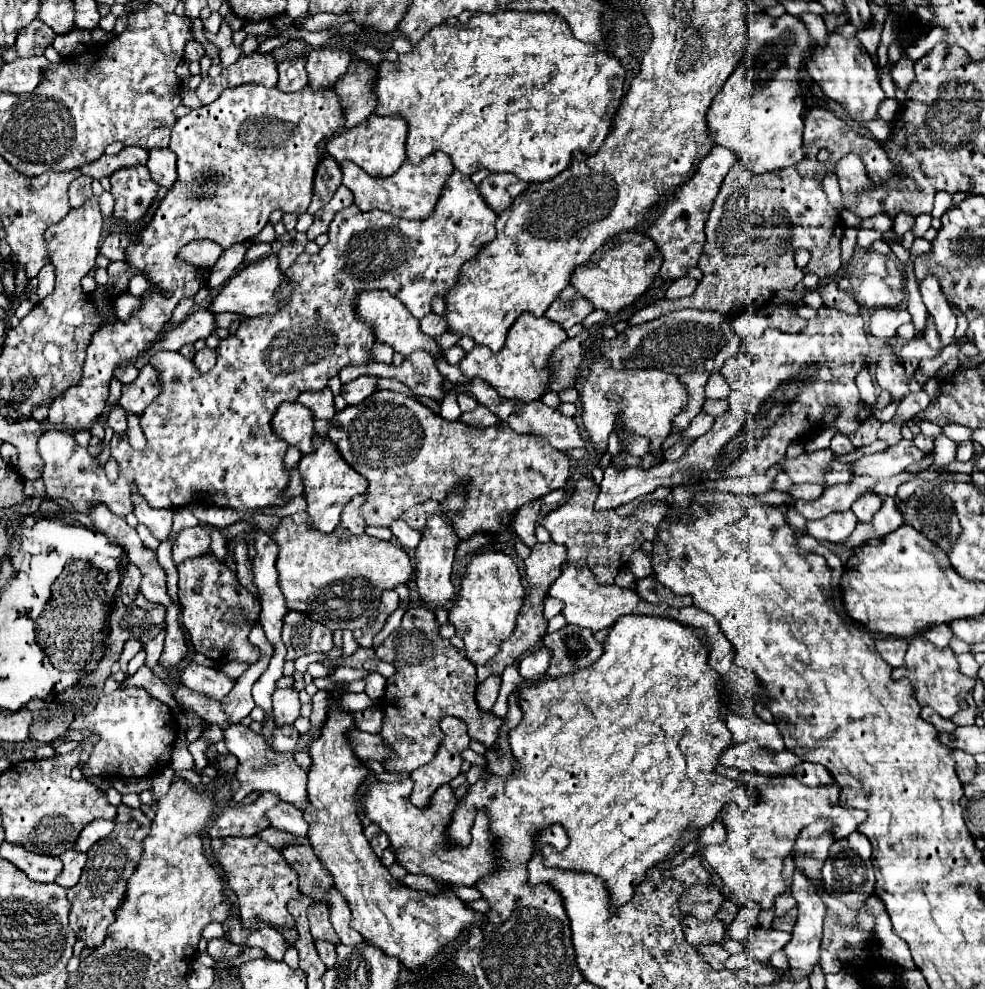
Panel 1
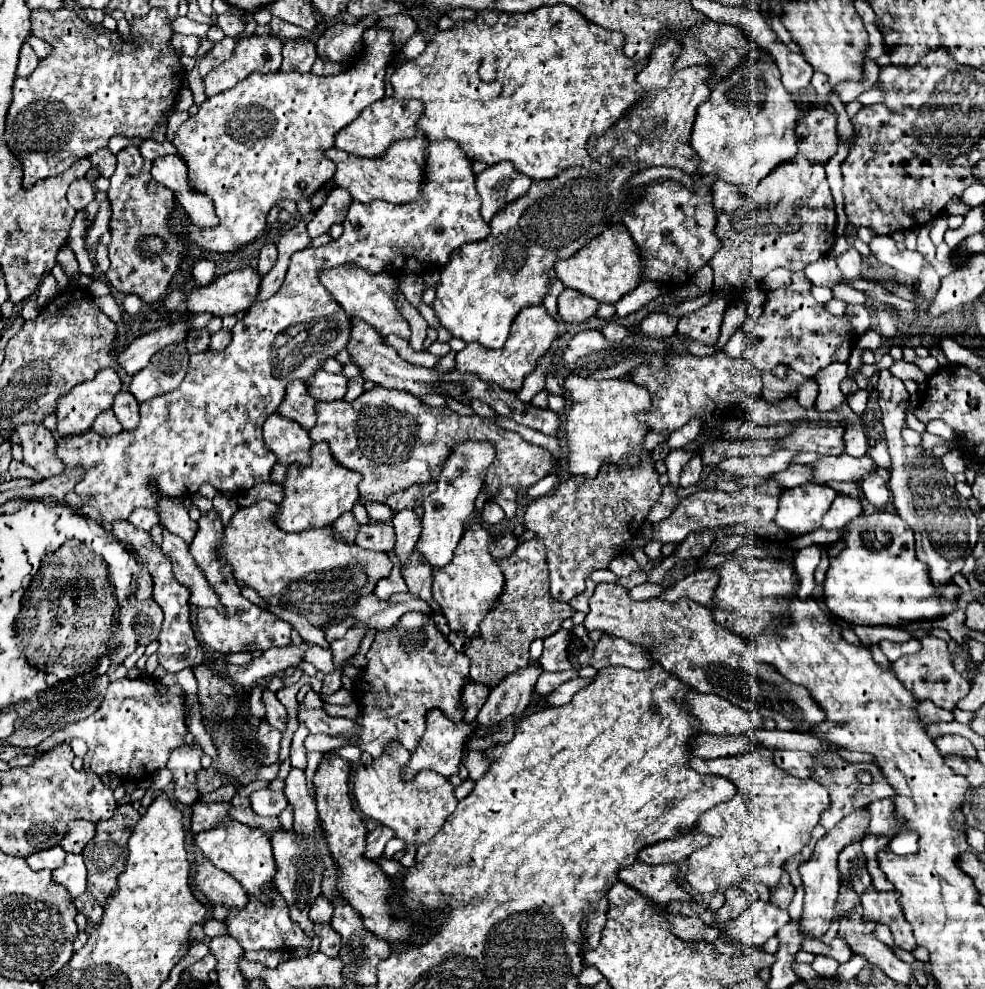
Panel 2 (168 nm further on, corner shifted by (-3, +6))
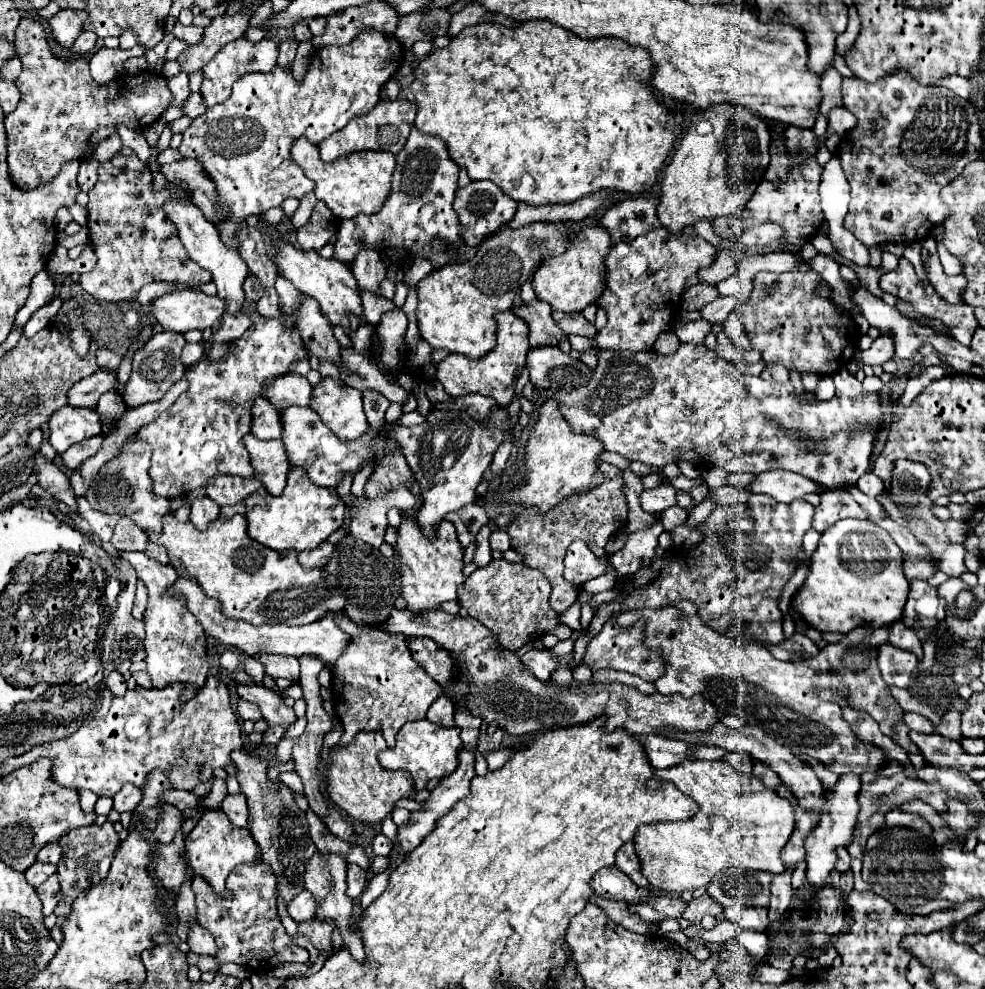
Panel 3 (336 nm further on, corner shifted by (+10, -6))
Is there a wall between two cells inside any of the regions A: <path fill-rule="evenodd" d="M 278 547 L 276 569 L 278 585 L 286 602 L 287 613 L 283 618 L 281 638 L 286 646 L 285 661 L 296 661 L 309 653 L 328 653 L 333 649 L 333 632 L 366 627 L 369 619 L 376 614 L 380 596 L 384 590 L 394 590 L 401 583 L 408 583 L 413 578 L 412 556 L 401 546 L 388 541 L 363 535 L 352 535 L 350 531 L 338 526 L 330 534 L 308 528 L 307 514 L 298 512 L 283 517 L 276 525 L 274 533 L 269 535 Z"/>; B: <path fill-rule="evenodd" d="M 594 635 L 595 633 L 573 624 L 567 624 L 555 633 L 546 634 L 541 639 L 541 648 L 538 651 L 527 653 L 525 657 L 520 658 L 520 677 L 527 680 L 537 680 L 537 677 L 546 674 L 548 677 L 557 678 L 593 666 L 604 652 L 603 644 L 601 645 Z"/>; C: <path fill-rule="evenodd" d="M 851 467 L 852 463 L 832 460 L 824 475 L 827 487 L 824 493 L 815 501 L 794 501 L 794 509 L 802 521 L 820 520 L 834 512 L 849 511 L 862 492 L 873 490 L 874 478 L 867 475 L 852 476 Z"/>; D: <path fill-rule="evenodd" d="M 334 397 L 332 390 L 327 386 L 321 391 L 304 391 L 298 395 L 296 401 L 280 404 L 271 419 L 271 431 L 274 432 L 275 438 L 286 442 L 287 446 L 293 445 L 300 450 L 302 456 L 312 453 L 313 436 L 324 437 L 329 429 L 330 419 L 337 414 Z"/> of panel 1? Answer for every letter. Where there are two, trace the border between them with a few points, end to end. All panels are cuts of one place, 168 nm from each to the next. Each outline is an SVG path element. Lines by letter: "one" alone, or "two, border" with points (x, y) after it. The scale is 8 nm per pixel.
A: two, border (287, 611), (295, 610), (302, 612), (311, 620), (320, 622), (332, 632)
B: two, border (541, 645), (544, 645), (550, 652), (549, 663), (545, 673)
C: two, border (852, 476), (847, 482), (836, 483), (827, 488)
D: two, border (295, 401), (301, 403), (310, 412), (315, 434)

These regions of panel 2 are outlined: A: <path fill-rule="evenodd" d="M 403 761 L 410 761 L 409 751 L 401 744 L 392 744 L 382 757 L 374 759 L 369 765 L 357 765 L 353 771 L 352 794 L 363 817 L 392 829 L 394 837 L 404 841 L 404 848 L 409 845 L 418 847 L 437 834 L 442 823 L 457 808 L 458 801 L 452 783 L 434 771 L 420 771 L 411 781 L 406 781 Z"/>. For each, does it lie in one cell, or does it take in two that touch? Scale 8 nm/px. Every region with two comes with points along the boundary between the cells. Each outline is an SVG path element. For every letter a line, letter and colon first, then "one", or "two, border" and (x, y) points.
A: one

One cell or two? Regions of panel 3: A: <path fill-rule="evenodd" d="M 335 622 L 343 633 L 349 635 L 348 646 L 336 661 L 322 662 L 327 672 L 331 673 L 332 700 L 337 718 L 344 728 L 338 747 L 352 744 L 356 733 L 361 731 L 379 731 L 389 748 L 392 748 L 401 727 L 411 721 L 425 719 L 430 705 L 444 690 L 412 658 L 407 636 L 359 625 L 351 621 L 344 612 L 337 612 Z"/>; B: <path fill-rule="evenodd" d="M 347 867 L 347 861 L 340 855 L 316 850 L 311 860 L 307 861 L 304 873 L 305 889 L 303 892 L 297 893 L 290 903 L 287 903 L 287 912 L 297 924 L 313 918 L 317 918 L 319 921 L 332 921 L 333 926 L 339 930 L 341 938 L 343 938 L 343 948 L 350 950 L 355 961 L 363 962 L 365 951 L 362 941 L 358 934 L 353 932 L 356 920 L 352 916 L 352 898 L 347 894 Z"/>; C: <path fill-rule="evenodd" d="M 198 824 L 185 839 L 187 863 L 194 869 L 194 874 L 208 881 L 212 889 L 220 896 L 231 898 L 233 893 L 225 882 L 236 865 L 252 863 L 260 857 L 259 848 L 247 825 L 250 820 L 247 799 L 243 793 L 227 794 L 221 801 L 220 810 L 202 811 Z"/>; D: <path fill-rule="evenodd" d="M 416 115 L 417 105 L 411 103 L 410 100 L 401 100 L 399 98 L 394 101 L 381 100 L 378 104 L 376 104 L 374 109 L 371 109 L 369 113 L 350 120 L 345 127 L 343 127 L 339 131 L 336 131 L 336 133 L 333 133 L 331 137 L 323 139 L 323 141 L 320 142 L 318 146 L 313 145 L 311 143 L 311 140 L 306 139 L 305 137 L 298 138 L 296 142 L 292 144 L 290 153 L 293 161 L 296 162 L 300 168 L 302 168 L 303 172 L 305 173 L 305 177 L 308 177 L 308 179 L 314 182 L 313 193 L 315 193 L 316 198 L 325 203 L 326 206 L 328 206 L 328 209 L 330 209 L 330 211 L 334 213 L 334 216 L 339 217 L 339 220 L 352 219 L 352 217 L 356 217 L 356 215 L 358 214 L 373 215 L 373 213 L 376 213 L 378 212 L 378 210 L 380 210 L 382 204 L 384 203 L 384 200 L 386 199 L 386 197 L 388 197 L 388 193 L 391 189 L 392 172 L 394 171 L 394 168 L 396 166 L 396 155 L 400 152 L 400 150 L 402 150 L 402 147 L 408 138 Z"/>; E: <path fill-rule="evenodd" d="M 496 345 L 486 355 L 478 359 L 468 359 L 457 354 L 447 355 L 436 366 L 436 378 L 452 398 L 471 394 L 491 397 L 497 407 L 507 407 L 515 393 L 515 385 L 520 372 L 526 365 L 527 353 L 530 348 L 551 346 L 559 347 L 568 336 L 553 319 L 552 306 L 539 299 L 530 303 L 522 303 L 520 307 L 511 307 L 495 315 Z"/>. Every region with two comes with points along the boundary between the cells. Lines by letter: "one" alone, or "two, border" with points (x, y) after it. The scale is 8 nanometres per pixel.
A: one
B: two, border (305, 889), (312, 894), (315, 901), (315, 917)
C: two, border (221, 809), (234, 825), (246, 828)
D: two, border (318, 146), (320, 157), (327, 161), (356, 150), (366, 149), (387, 150), (395, 156)
E: two, border (511, 309), (511, 312), (518, 316), (525, 324), (528, 330), (528, 343), (531, 347)

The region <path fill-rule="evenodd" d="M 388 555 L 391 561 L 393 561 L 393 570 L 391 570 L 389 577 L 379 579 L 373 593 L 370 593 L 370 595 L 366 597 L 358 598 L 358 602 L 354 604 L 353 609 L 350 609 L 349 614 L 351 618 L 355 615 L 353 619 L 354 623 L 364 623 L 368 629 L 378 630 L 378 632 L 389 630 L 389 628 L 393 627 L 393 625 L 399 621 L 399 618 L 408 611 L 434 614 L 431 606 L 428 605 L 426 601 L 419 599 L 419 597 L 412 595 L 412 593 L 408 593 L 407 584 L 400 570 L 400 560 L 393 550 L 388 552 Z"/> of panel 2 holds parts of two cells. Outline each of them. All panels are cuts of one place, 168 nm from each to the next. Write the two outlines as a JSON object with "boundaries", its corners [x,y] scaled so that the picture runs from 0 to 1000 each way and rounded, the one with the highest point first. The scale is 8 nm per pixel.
{"boundaries":[[[[399,556],[394,558],[394,561],[396,562],[397,567],[399,567],[399,576],[397,576],[395,583],[385,585],[385,588],[379,598],[388,608],[393,608],[397,602],[414,599],[413,590],[411,589],[408,577],[406,576],[406,566]]],[[[408,599],[397,602],[393,608],[388,608],[376,600],[372,604],[363,605],[355,616],[354,624],[359,630],[370,630],[374,636],[384,637],[384,639],[395,637],[405,625],[414,618],[423,618],[430,621],[441,621],[438,613],[432,608],[418,602],[418,600]]]]}

